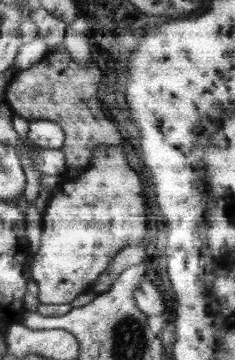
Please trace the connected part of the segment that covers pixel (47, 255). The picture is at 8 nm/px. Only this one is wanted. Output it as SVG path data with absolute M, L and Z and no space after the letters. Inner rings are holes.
M100 144L81 177L52 187L51 201L43 214L41 247L28 264L39 286L41 304L71 303L90 291L123 248L146 236L143 184L125 154Z

